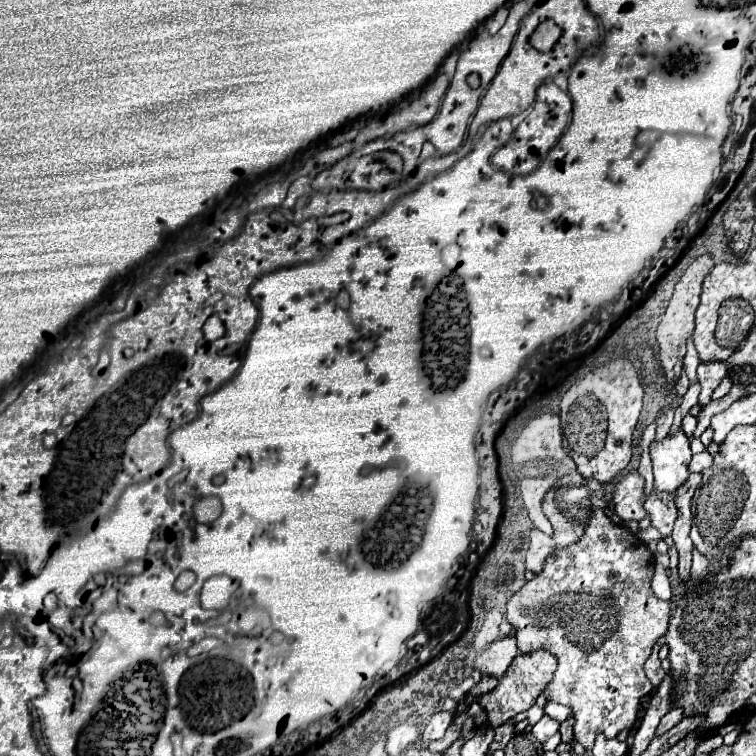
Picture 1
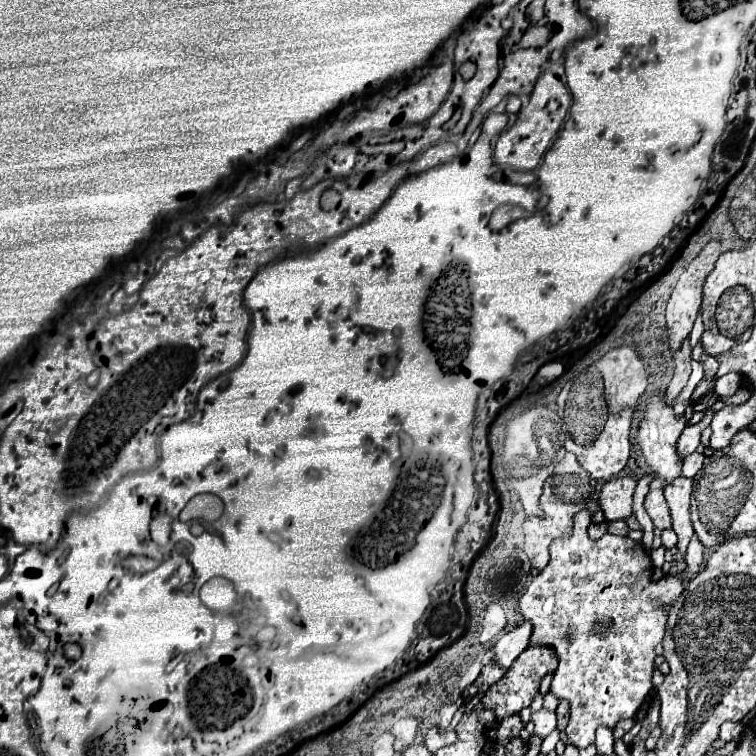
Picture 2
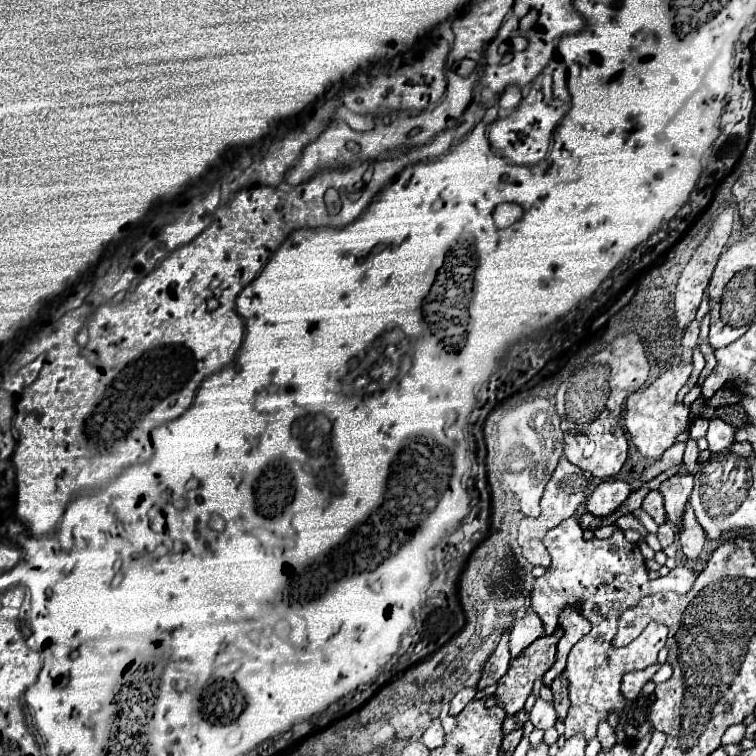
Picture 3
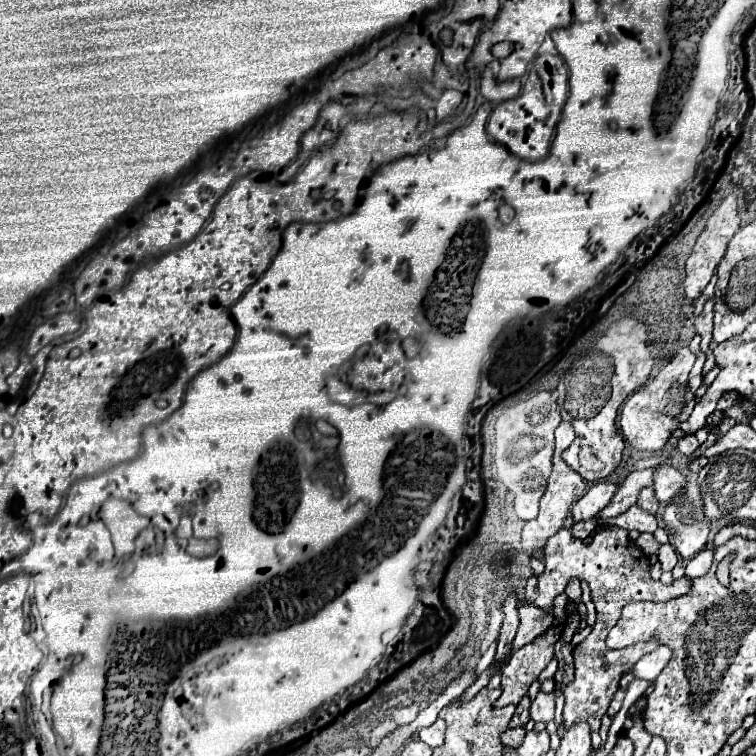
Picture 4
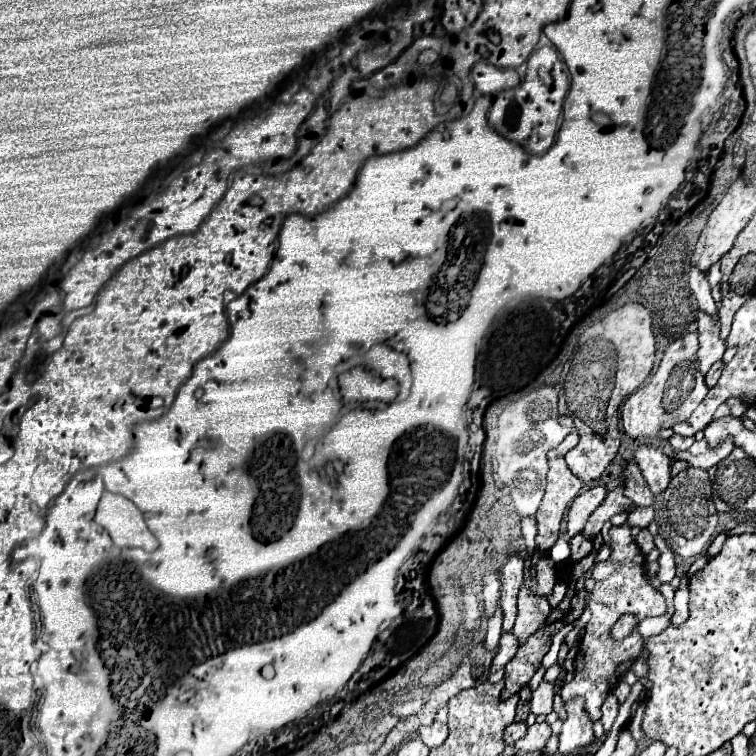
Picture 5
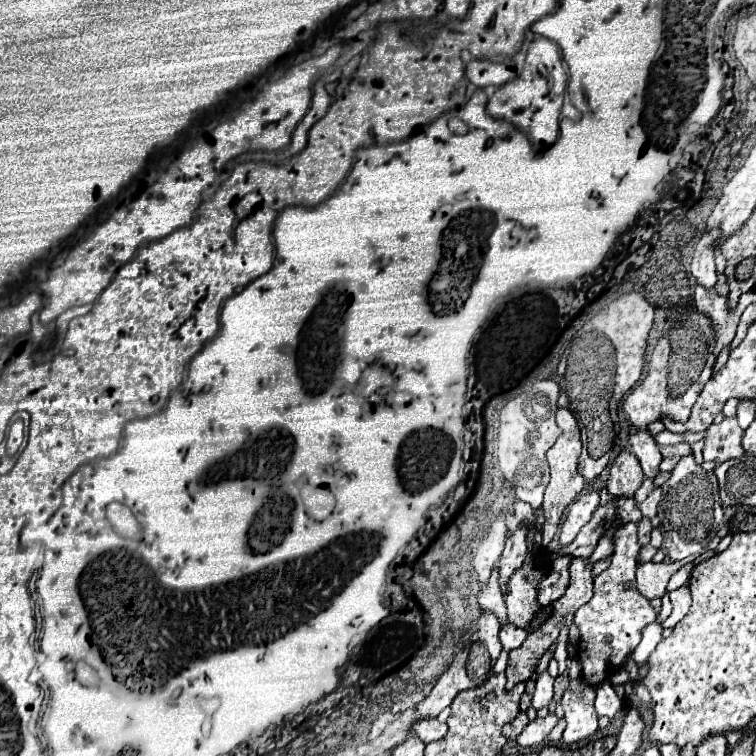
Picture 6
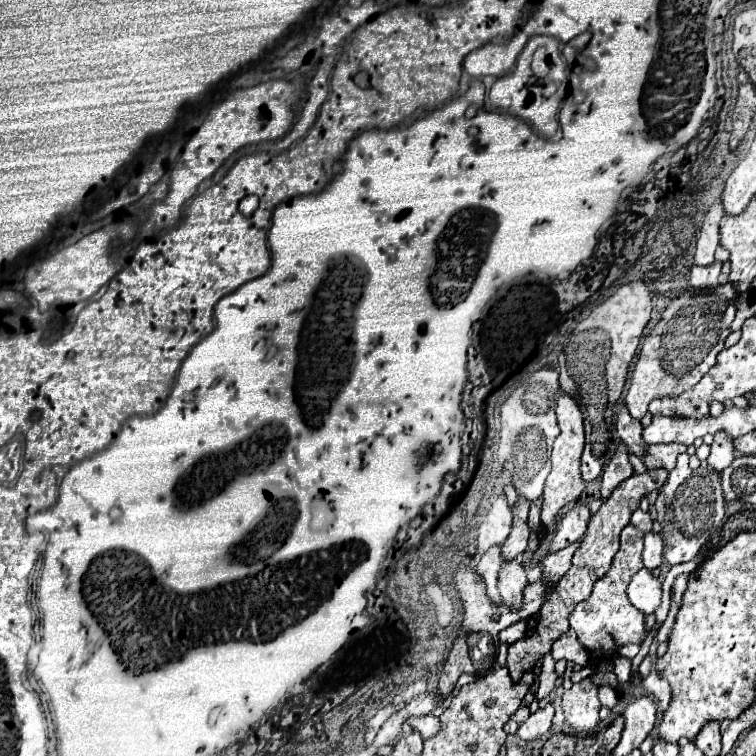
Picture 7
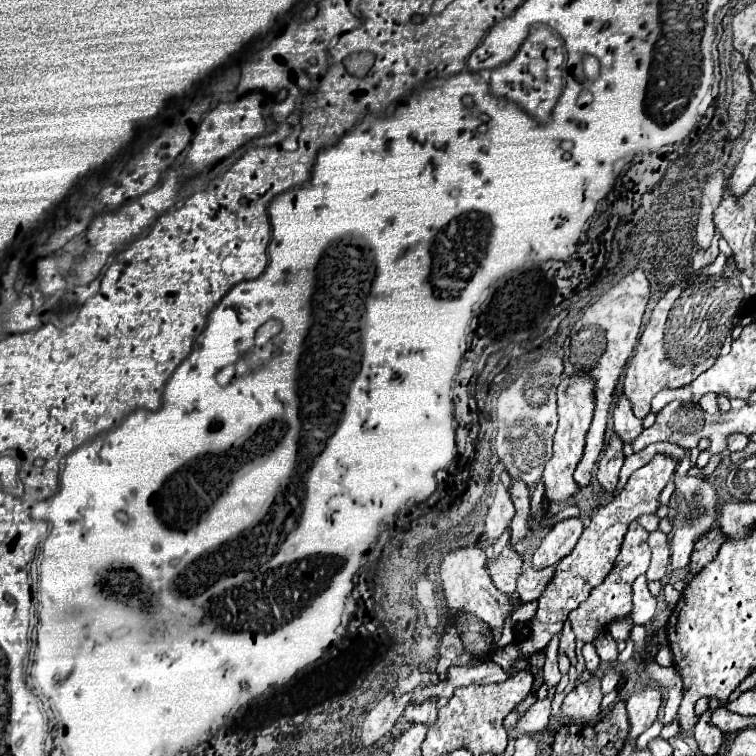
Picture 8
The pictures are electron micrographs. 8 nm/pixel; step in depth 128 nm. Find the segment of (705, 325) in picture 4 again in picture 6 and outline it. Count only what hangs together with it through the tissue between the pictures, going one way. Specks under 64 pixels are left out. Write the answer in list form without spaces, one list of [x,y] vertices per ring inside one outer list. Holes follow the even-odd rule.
[[[704,230],[702,240],[698,240],[692,258],[692,276],[704,288],[712,288],[716,284],[714,252],[716,252],[716,232]]]

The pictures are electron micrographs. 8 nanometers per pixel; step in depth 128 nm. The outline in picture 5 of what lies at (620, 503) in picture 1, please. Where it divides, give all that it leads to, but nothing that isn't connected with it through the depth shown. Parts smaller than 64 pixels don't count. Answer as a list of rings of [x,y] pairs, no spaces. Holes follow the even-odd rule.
[[[604,486],[590,488],[590,490],[582,492],[580,496],[576,496],[576,500],[572,502],[572,506],[568,510],[568,536],[570,538],[576,536],[578,532],[582,532],[586,520],[602,504],[604,498],[606,498],[606,488]]]

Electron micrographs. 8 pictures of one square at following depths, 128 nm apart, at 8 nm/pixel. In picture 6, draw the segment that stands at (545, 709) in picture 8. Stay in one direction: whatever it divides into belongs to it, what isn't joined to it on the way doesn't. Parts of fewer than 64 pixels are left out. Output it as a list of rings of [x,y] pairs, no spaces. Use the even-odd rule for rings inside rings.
[[[554,712],[548,714],[548,716],[544,716],[544,718],[532,720],[532,722],[522,730],[522,734],[516,738],[516,742],[518,742],[520,746],[538,746],[538,744],[542,744],[542,742],[546,740],[546,736],[548,736],[550,730],[556,726],[556,722],[558,722],[558,718],[556,718]]]

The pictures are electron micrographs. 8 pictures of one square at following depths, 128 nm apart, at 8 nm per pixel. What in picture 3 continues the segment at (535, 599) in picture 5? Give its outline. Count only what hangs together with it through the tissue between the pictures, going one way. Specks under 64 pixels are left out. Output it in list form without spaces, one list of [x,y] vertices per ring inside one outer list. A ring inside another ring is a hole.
[[[528,612],[510,630],[510,654],[512,654],[512,658],[516,658],[524,648],[528,648],[542,634],[544,634],[542,620],[534,612]]]

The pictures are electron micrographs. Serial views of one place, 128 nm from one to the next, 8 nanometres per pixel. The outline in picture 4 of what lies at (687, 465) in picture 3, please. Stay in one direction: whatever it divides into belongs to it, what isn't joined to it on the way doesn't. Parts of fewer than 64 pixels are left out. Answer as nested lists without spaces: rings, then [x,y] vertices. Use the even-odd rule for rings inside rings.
[[[684,436],[684,438],[680,438],[678,440],[678,452],[682,452],[684,456],[692,456],[694,452],[696,452],[696,448],[698,448],[700,444],[698,444],[698,440],[696,440],[696,436]]]

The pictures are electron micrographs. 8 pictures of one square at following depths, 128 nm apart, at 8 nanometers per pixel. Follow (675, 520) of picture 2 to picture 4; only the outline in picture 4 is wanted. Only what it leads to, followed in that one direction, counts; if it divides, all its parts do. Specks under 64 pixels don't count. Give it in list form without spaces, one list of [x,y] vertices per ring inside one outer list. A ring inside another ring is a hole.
[[[662,462],[654,470],[654,490],[656,490],[656,498],[660,500],[660,504],[672,502],[674,494],[680,492],[682,486],[684,486],[684,476],[672,464]]]

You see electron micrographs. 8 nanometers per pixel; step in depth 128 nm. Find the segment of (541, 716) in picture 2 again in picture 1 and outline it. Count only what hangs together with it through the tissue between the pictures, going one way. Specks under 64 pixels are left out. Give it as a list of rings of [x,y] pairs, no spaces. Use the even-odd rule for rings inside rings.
[[[544,714],[544,716],[536,722],[536,726],[532,728],[532,734],[534,734],[534,738],[536,738],[538,742],[544,742],[544,740],[550,738],[552,734],[556,734],[558,728],[560,728],[560,722]]]

